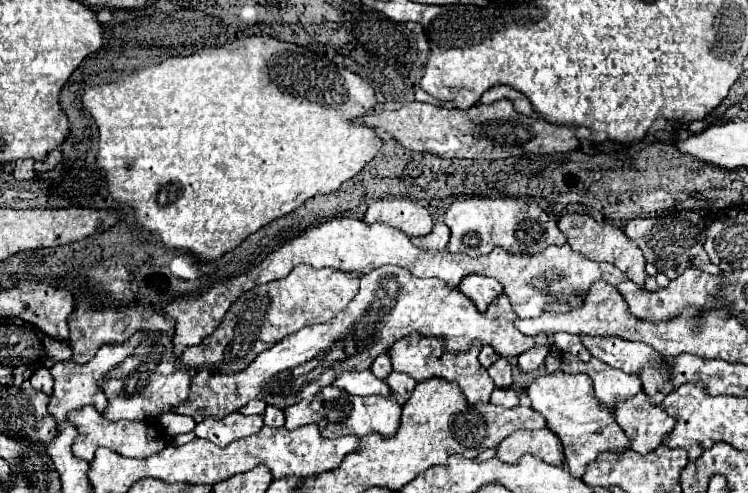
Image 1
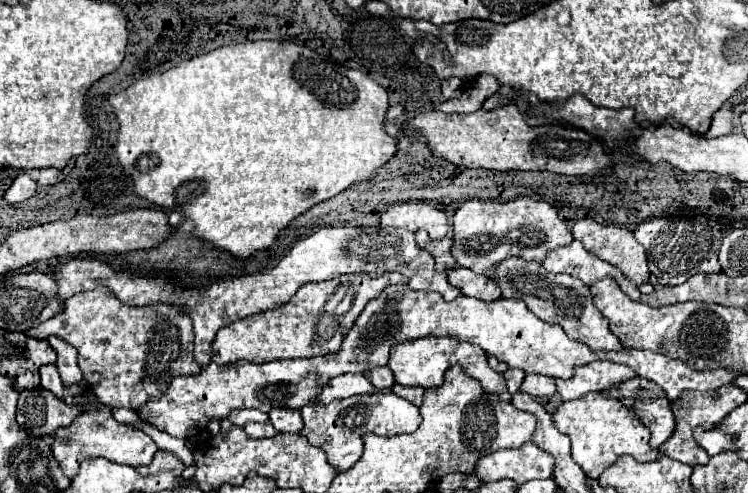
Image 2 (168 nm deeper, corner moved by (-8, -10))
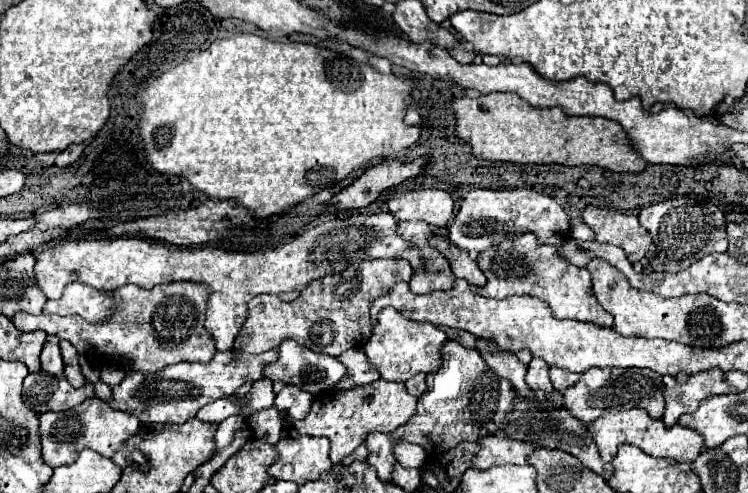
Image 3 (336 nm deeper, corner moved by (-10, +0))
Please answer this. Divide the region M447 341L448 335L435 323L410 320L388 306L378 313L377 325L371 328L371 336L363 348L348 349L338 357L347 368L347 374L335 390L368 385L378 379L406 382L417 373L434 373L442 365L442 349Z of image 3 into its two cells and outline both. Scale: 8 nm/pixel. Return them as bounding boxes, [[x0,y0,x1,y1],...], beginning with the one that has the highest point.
[[363,307,449,382],[335,348,381,390]]

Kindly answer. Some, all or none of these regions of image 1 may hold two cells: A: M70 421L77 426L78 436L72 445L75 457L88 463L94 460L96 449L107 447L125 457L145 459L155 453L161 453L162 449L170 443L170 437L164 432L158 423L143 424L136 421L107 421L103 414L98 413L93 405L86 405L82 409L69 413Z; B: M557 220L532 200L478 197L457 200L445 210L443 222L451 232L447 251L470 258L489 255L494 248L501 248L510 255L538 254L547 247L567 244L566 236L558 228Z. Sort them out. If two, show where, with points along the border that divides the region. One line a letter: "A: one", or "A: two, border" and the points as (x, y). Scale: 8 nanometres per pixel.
A: one
B: one

